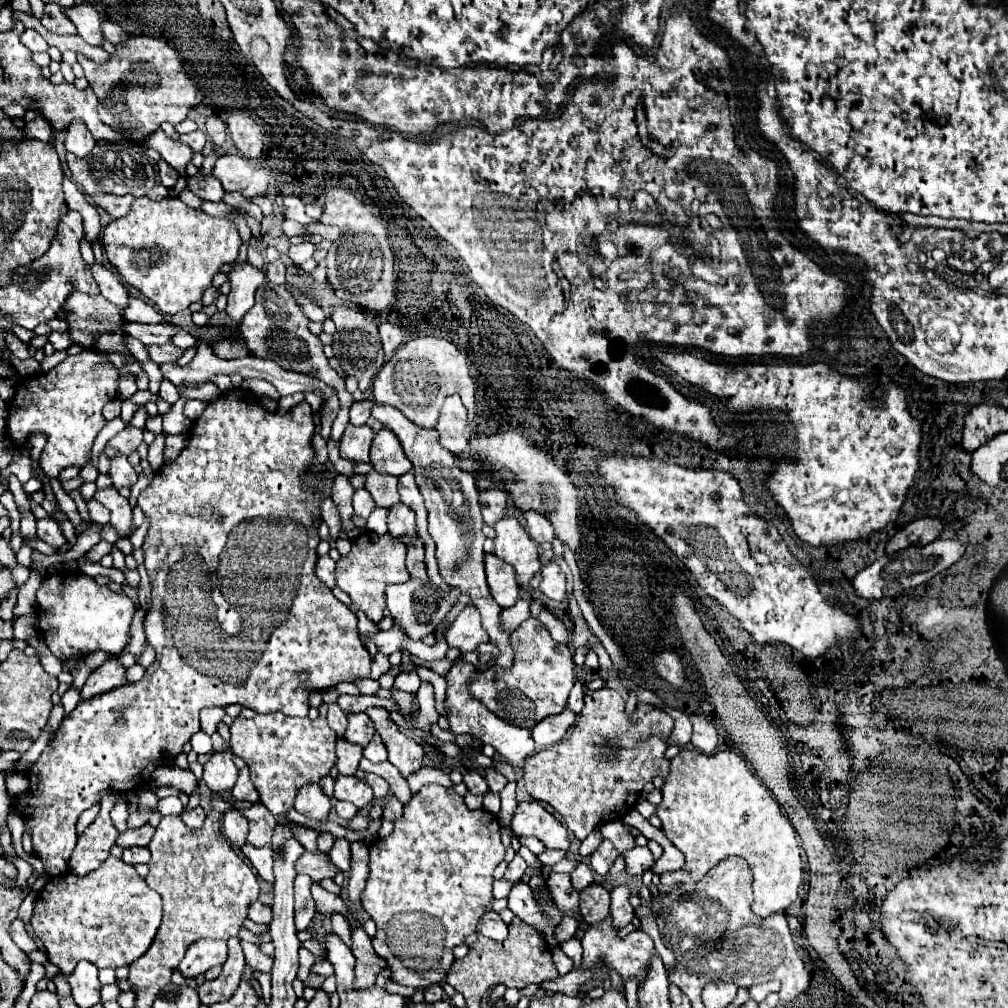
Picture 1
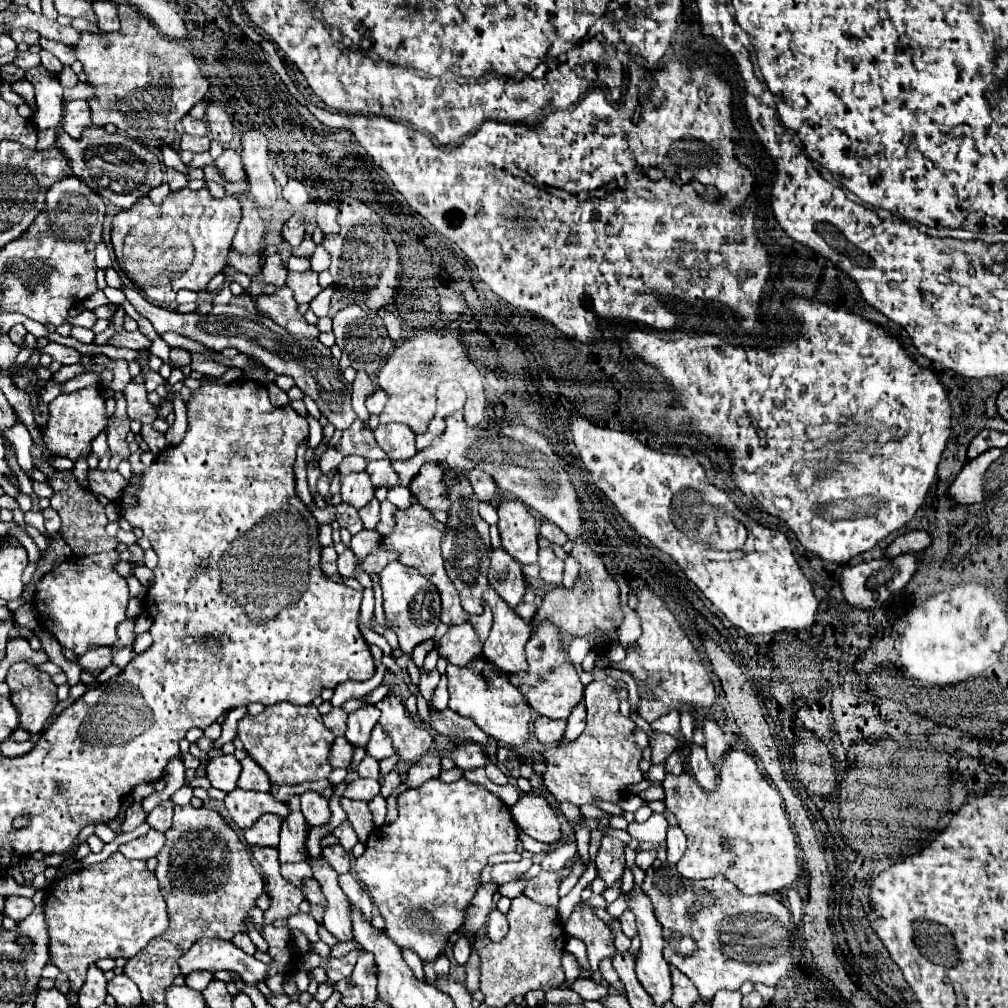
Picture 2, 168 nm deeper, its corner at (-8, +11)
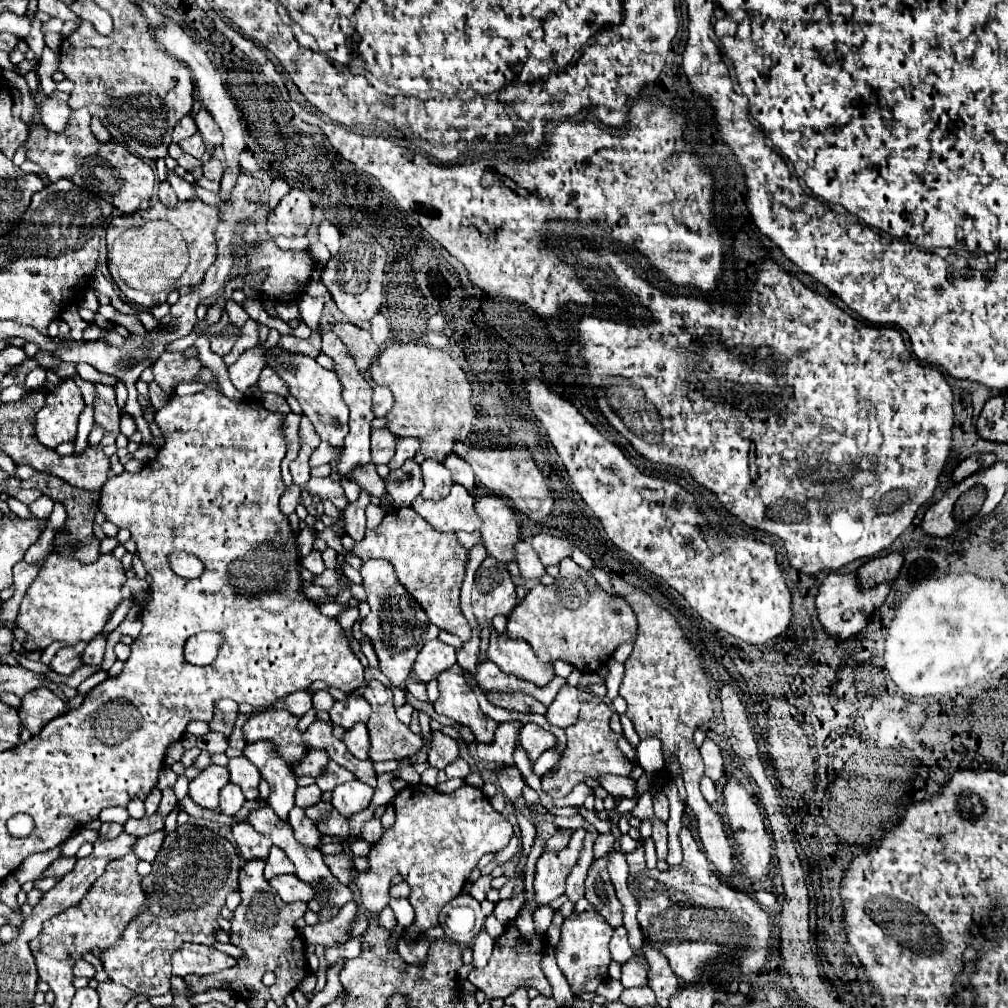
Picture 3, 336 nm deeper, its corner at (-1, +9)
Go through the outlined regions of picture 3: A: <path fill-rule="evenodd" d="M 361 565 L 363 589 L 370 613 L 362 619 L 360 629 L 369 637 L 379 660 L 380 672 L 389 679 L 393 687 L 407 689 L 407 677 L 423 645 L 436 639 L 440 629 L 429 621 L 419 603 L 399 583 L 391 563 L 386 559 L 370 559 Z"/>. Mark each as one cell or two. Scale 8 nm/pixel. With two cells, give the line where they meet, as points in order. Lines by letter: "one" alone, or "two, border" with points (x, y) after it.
A: one

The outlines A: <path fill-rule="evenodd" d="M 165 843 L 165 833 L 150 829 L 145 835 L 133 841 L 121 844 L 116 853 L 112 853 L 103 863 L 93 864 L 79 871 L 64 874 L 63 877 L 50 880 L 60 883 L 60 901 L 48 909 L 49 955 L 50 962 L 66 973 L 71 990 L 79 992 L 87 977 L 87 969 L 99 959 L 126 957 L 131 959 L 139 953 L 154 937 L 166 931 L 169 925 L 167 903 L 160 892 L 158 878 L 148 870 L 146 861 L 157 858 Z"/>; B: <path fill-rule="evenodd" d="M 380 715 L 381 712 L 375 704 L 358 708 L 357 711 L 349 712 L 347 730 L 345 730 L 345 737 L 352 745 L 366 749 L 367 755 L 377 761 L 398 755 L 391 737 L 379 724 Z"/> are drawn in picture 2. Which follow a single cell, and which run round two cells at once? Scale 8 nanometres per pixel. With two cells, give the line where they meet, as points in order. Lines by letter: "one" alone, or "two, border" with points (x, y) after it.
A: two, border (117, 851), (127, 858), (145, 861)
B: two, border (378, 724), (371, 729), (371, 734), (366, 742), (366, 748)

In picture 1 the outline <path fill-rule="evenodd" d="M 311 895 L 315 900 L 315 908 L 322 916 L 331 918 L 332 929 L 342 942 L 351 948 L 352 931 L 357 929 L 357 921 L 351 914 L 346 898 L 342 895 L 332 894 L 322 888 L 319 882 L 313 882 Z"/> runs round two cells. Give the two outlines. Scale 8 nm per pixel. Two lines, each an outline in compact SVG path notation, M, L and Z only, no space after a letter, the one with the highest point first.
M313 882L311 887L311 895L315 900L315 908L317 912L325 917L332 917L332 914L342 914L348 924L350 924L350 930L355 931L357 929L357 921L351 914L351 908L348 906L346 898L342 895L332 894L322 888L319 882Z
M332 914L331 918L331 924L332 929L335 934L338 934L338 937L341 938L342 942L348 946L348 948L351 948L352 946L352 940L351 940L351 934L352 931L350 930L350 924L348 924L348 920L342 916L342 914Z

